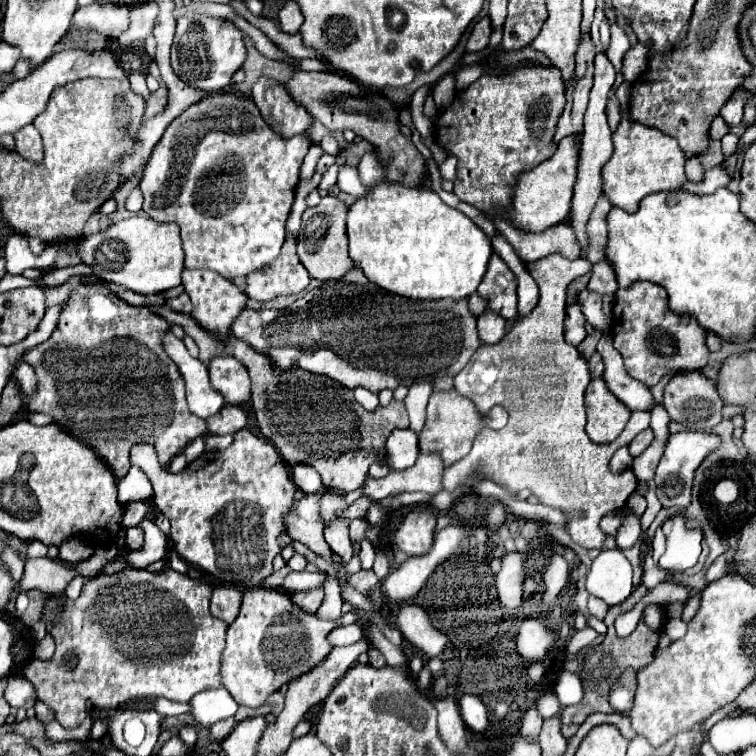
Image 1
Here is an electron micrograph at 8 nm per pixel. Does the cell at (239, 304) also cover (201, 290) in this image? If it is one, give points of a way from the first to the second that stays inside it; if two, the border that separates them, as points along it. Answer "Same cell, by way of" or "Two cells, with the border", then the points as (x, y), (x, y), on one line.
Same cell, by way of (221, 299), (212, 304), (204, 295)

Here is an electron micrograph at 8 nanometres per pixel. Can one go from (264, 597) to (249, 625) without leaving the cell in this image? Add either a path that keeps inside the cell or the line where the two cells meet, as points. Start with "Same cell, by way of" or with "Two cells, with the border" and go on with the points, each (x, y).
Same cell, by way of (260, 607)

